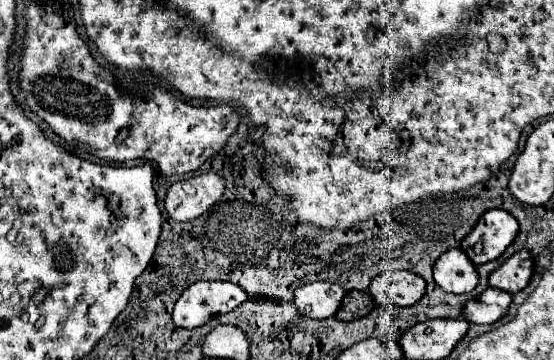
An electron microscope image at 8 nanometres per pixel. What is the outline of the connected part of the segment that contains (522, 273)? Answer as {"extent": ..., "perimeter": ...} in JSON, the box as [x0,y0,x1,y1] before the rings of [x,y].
{"extent":[488,250,532,294],"perimeter":[[[520,250],[516,254],[512,254],[502,266],[498,266],[490,276],[488,276],[488,284],[492,288],[504,290],[508,294],[516,294],[518,290],[522,290],[530,276],[532,276],[532,258],[528,250]]]}

